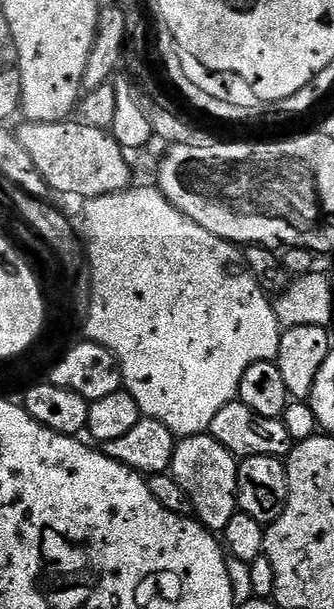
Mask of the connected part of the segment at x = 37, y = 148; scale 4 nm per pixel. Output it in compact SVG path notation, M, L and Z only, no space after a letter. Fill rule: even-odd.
M78 119L53 123L24 120L22 124L17 129L19 142L25 147L29 159L33 159L33 167L37 167L41 179L45 179L48 190L55 192L56 189L71 197L90 199L132 188L128 154L108 130L89 127Z

